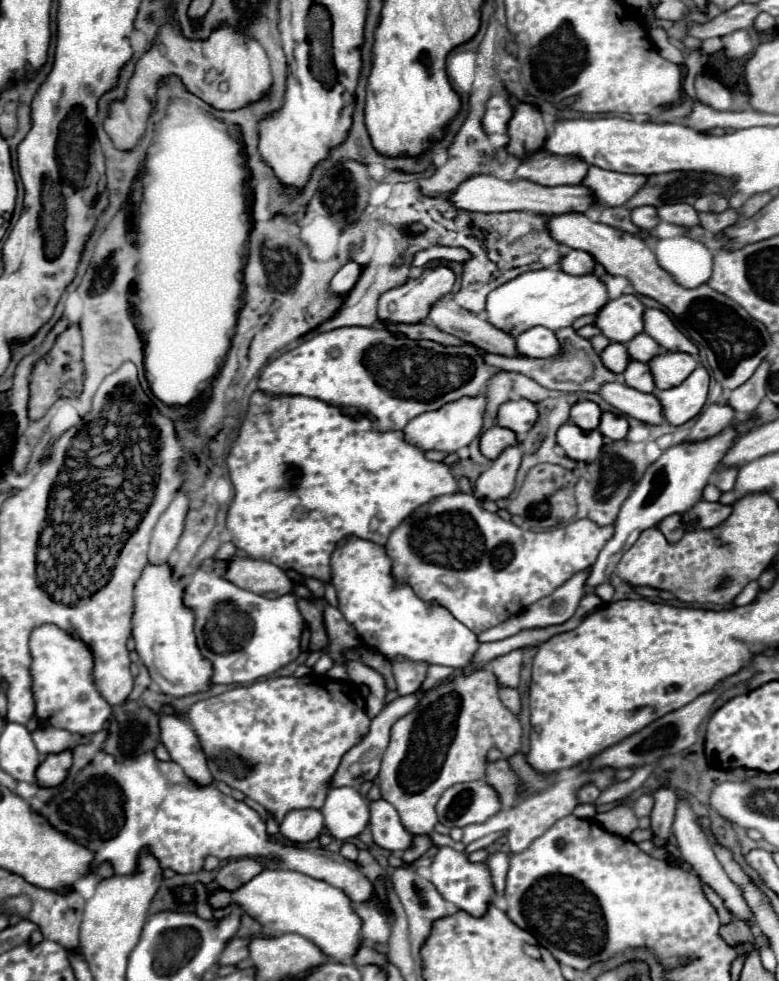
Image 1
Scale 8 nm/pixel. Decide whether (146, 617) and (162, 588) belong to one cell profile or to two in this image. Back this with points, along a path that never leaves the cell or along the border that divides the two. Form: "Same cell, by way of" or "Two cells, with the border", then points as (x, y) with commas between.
Same cell, by way of (157, 604)

